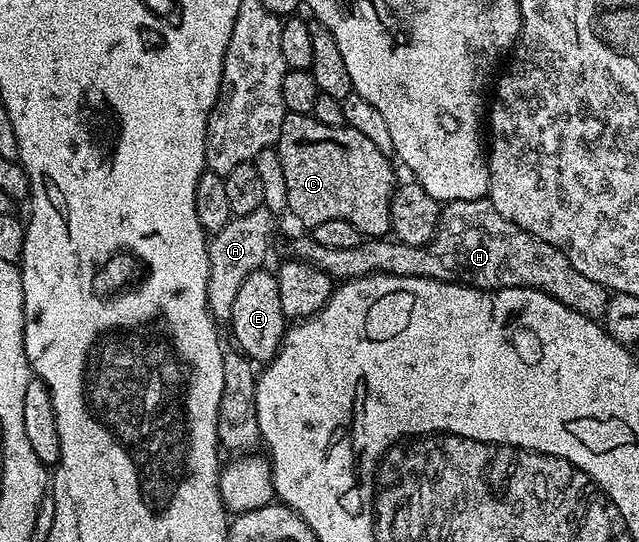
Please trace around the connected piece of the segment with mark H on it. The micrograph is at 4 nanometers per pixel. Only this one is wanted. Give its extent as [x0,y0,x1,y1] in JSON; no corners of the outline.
[298,198,609,319]

